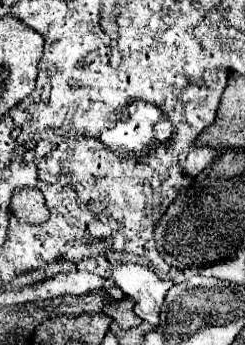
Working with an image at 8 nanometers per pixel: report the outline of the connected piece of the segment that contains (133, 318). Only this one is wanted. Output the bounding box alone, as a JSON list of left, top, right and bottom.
[103,297,141,329]

